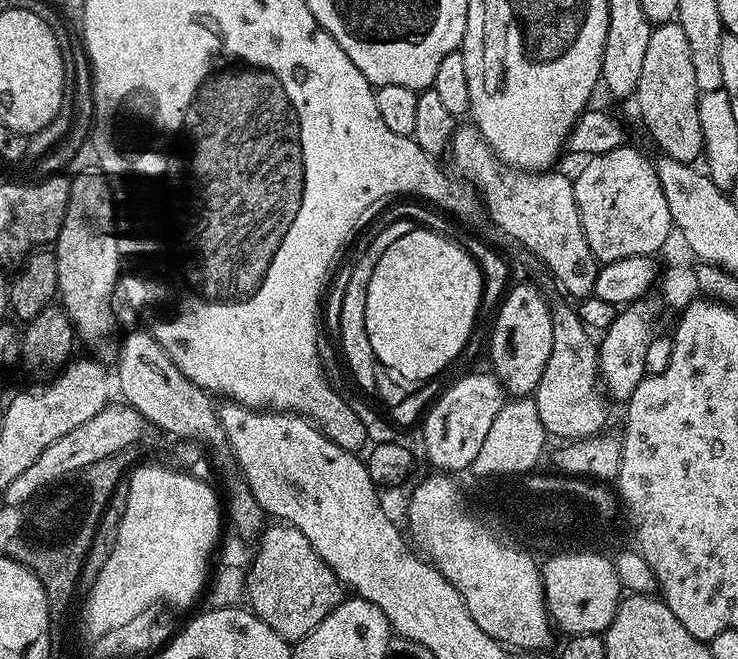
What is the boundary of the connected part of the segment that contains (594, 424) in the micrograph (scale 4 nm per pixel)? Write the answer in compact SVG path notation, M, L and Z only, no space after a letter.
M553 303L551 309L552 349L534 393L538 416L547 435L552 438L561 436L559 439L564 442L599 436L607 429L604 427L608 424L609 401L602 391L597 341L584 327L571 303Z

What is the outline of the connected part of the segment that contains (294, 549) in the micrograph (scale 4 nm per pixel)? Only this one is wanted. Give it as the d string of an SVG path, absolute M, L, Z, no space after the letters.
M283 522L273 525L273 528L265 527L258 536L260 545L256 548L252 565L247 565L244 590L247 603L257 618L266 622L266 626L273 628L283 640L295 642L316 629L345 599L346 592L340 579L332 572L332 567L316 553L314 546L310 546L310 542L300 531Z

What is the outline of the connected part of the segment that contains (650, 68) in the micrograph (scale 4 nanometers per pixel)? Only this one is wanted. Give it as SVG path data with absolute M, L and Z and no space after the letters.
M675 22L658 24L650 34L646 55L642 58L642 78L634 93L640 107L644 128L663 155L683 164L695 165L704 151L702 126L698 122L698 86L694 82L694 61L690 59L690 42Z

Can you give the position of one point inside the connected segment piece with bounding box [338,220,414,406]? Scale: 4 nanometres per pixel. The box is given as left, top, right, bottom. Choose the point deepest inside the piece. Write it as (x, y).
(371, 375)

